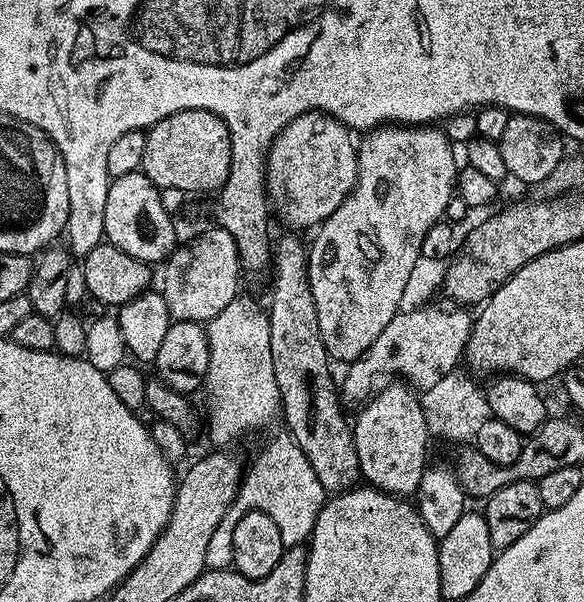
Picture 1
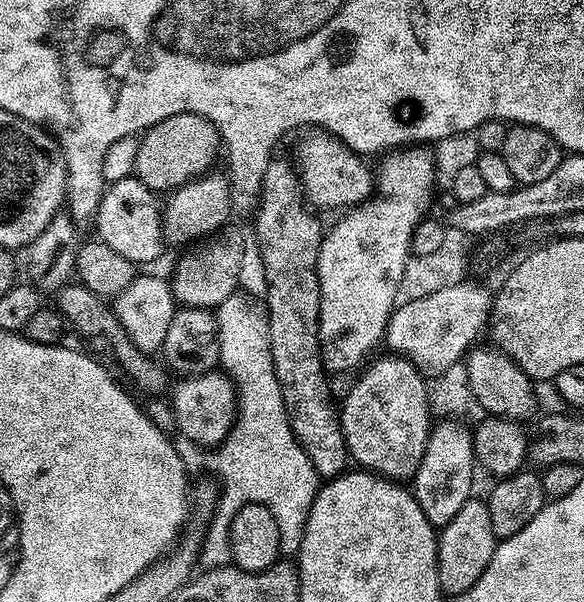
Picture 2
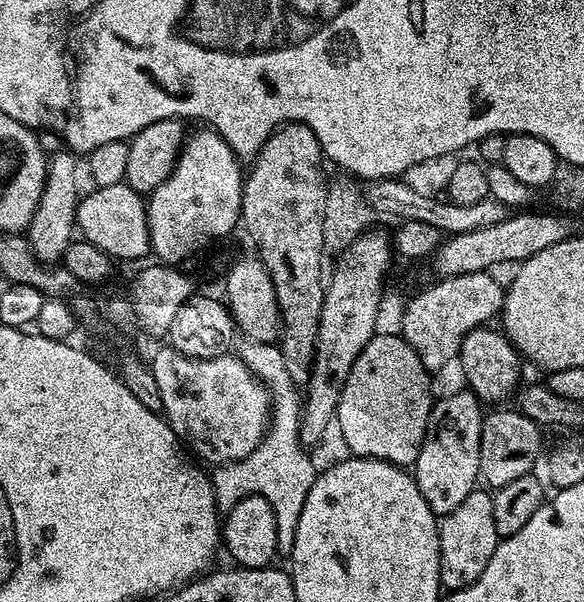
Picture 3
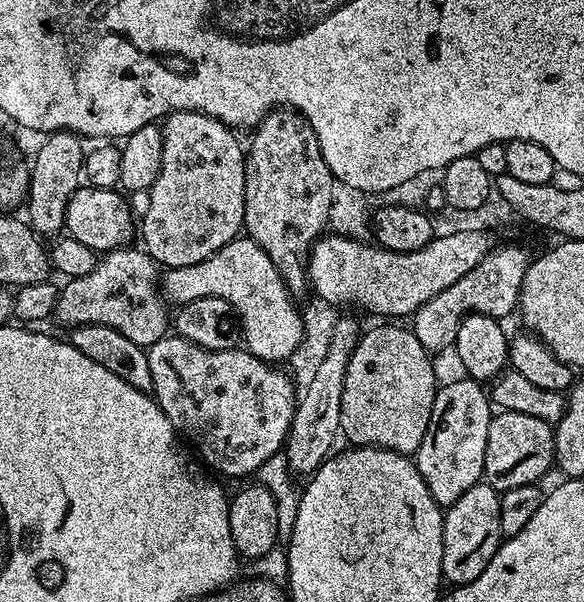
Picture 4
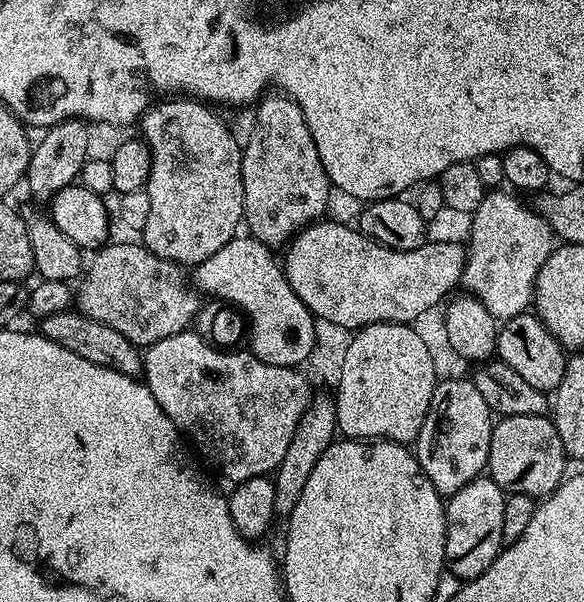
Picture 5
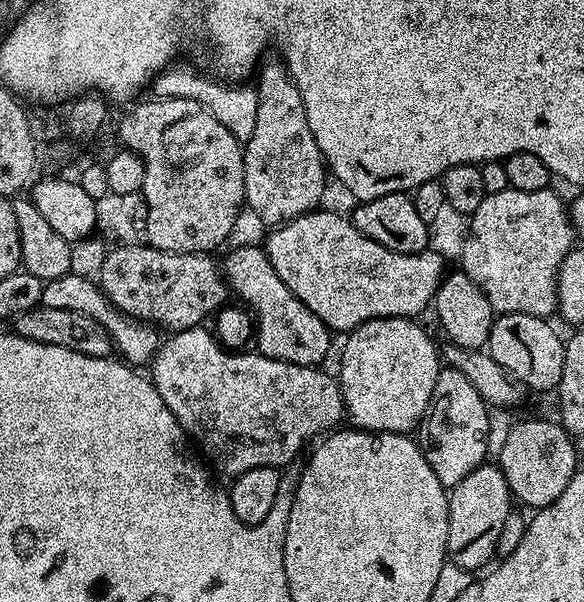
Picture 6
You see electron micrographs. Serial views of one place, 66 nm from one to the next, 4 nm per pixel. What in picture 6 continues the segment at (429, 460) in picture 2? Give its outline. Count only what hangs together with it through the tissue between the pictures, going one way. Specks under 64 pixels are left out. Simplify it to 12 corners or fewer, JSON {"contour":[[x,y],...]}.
{"contour":[[441,367],[418,443],[451,490],[489,459],[489,404]]}

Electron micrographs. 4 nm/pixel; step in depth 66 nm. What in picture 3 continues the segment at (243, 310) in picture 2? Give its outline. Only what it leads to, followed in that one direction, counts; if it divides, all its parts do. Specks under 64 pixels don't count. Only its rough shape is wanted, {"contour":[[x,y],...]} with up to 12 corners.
{"contour":[[245,339],[240,361],[268,389],[268,433],[211,469],[217,509],[266,498],[291,557],[318,468],[300,441],[302,398],[279,347]]}

